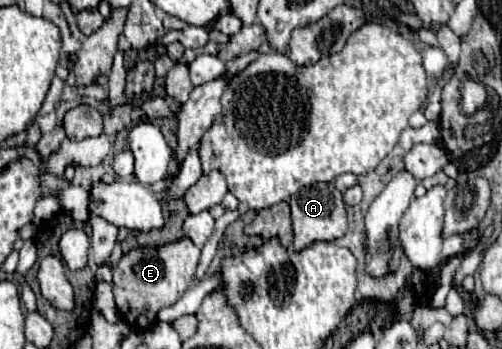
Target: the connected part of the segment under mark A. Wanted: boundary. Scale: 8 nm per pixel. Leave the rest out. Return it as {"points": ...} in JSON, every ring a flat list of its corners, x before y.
{"points":[[313,183,309,187,299,189,291,201,291,219,293,219,293,247,295,251,305,249,315,241,335,241,347,231,347,211,343,203,343,195,335,189,333,183]]}

